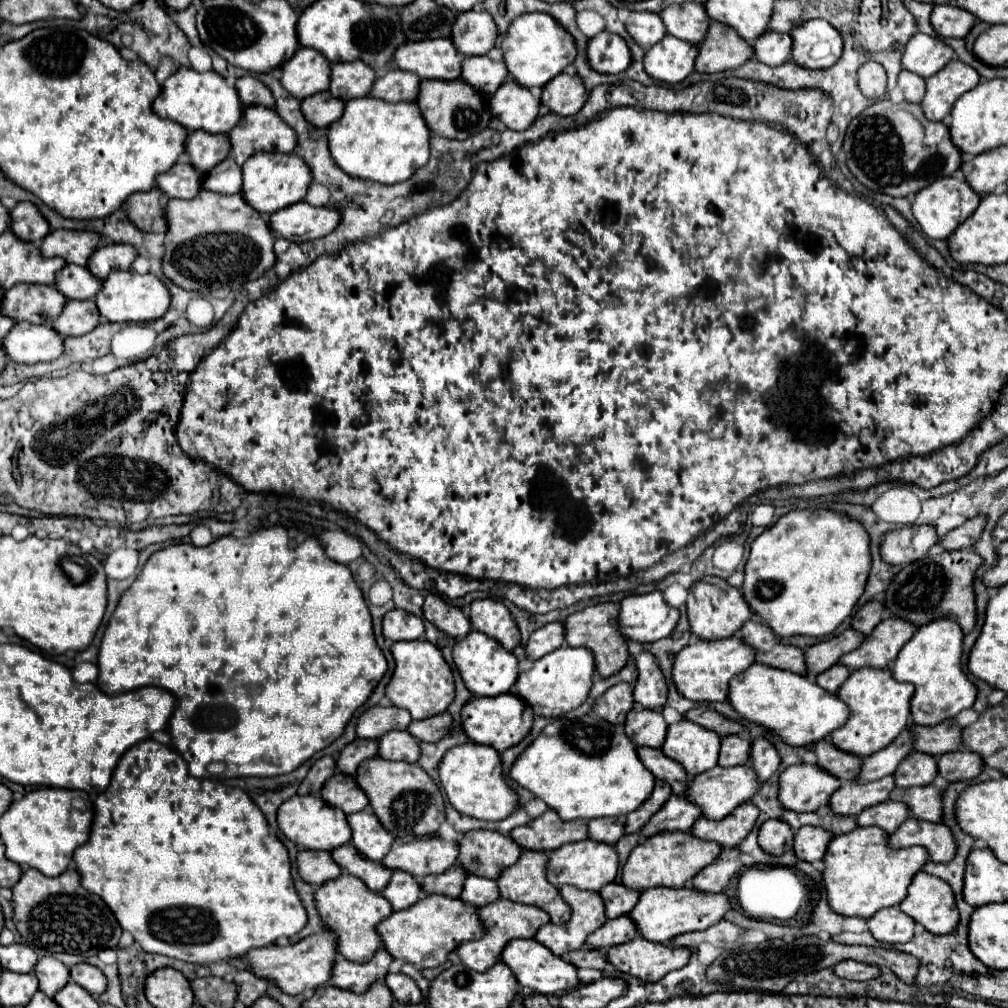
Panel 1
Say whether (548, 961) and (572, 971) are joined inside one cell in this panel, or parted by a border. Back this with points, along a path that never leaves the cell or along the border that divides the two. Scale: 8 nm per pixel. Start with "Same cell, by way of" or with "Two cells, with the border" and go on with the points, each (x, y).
Same cell, by way of (560, 967)

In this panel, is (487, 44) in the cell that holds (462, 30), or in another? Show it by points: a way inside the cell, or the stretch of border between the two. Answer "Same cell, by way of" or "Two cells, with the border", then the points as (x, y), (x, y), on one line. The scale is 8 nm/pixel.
Same cell, by way of (463, 42)

